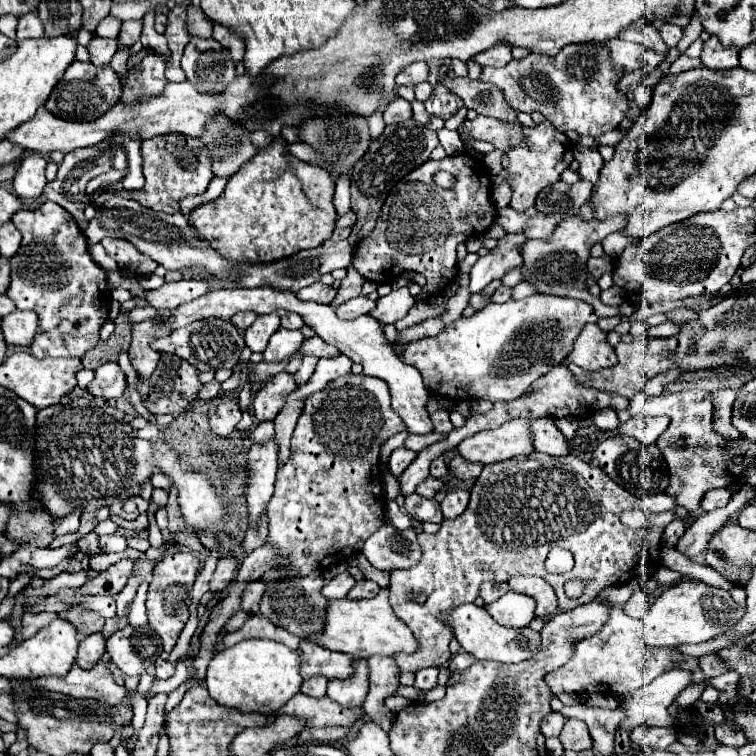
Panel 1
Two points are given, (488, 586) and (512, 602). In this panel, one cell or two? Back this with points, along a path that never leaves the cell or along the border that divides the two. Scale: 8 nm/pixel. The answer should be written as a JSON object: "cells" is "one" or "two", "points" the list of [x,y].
{"cells":"two","points":[[485,606],[497,602],[497,599],[503,597],[503,595],[505,595],[505,593],[507,593],[507,591],[510,590]]}

